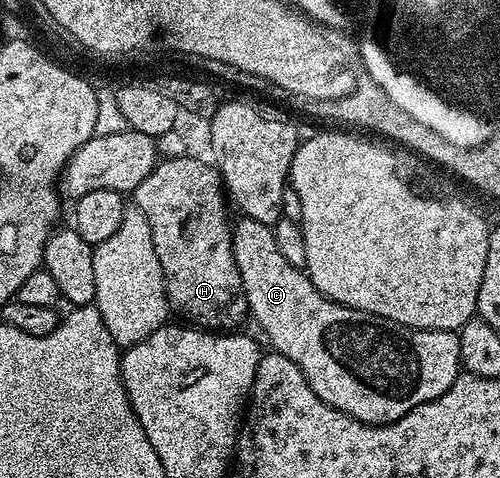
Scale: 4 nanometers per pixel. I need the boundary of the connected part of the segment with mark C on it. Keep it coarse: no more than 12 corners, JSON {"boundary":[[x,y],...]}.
{"boundary":[[232,226],[249,313],[323,403],[389,425],[462,372],[460,339],[343,307]]}

